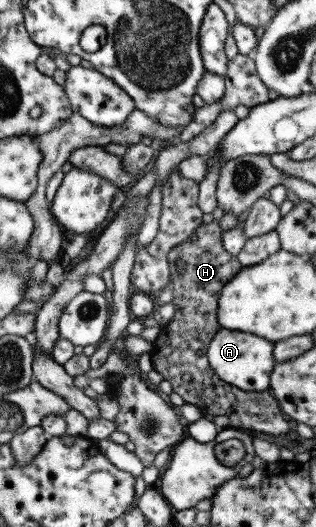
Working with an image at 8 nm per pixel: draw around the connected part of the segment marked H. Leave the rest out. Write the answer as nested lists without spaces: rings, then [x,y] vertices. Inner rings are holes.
[[[218,223],[196,228],[189,238],[171,248],[167,254],[170,265],[170,288],[175,311],[173,317],[161,327],[161,332],[152,342],[149,356],[151,368],[171,384],[185,403],[194,404],[207,418],[226,416],[228,427],[254,430],[270,436],[282,436],[288,432],[288,422],[269,389],[244,391],[220,380],[209,367],[206,351],[210,339],[221,328],[216,320],[217,300],[222,286],[242,270],[238,259],[221,243],[221,228]],[[175,262],[184,262],[184,274],[178,276],[173,269]]]

